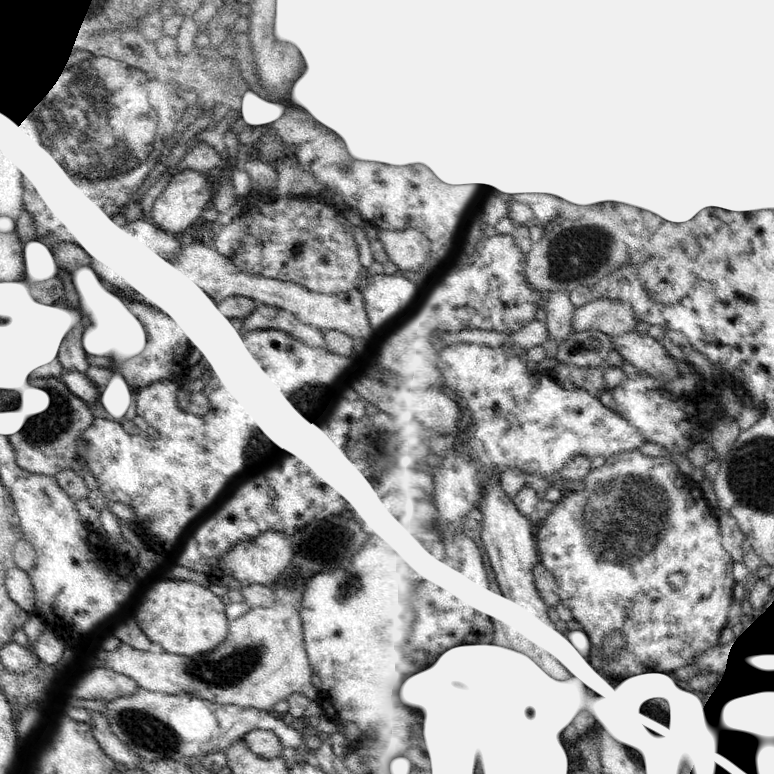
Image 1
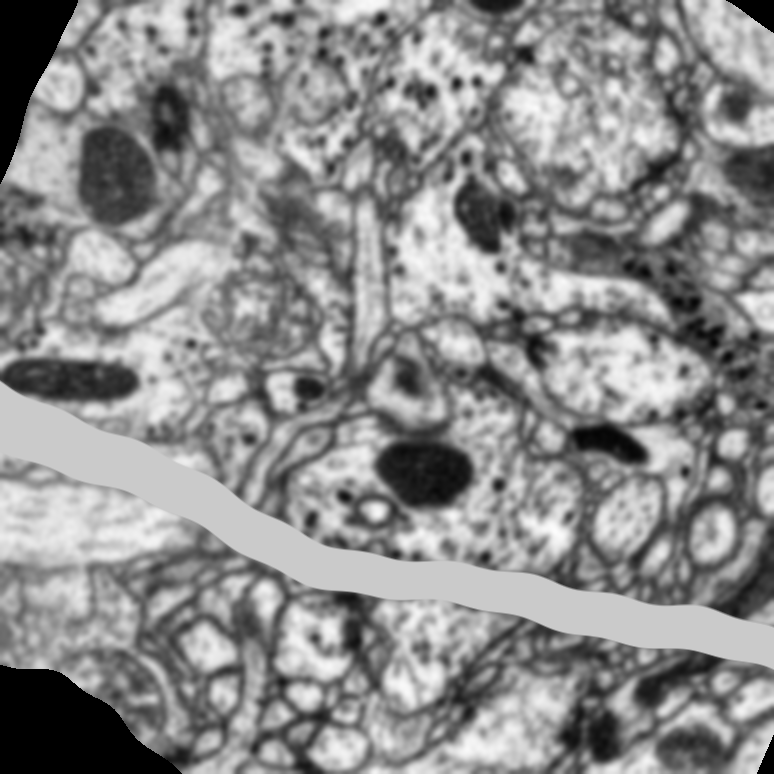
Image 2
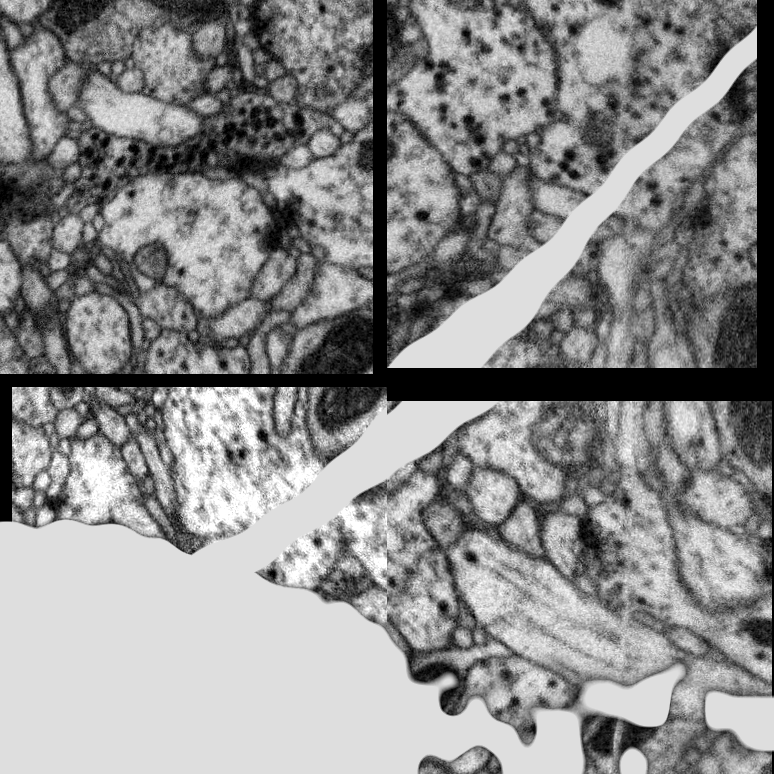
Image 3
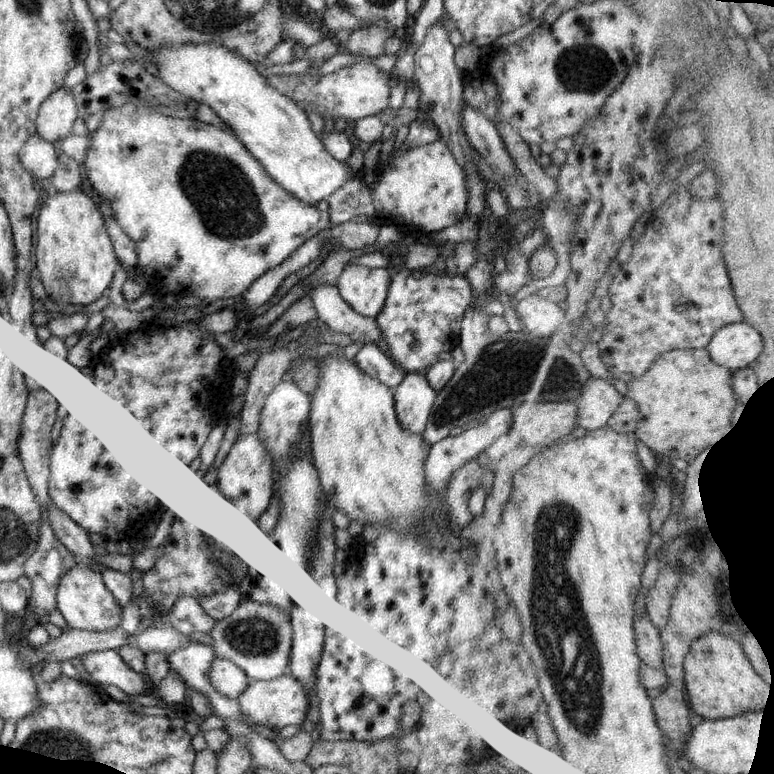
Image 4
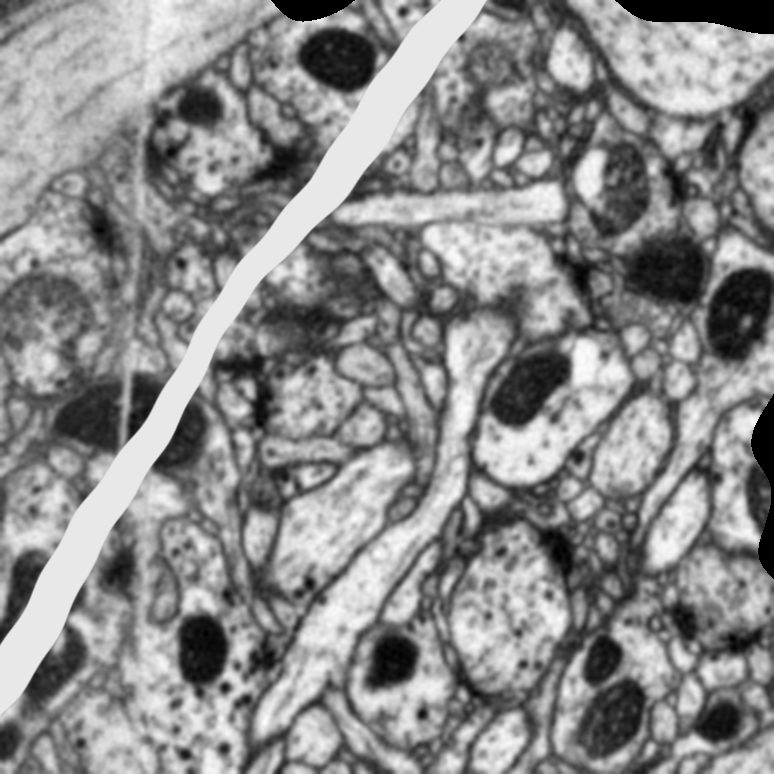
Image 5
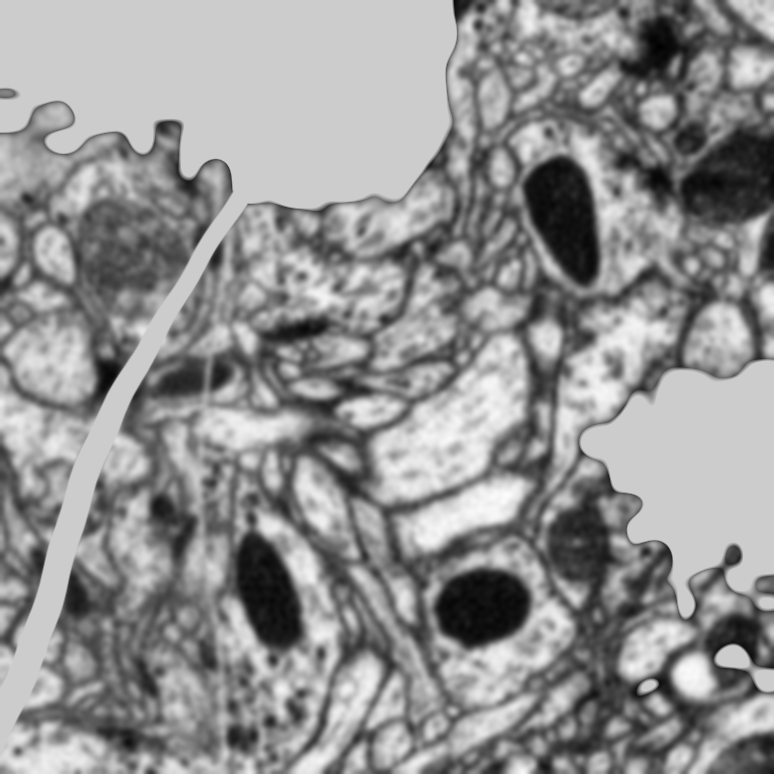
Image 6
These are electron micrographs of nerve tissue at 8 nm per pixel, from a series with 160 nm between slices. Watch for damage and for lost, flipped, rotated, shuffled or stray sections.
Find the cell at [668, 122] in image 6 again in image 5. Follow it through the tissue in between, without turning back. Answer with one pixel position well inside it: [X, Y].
[544, 201]

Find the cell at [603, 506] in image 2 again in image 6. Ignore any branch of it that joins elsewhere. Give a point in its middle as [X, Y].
[718, 352]

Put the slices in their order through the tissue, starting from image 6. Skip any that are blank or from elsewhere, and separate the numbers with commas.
6, 5, 4, 3, 2, 1

